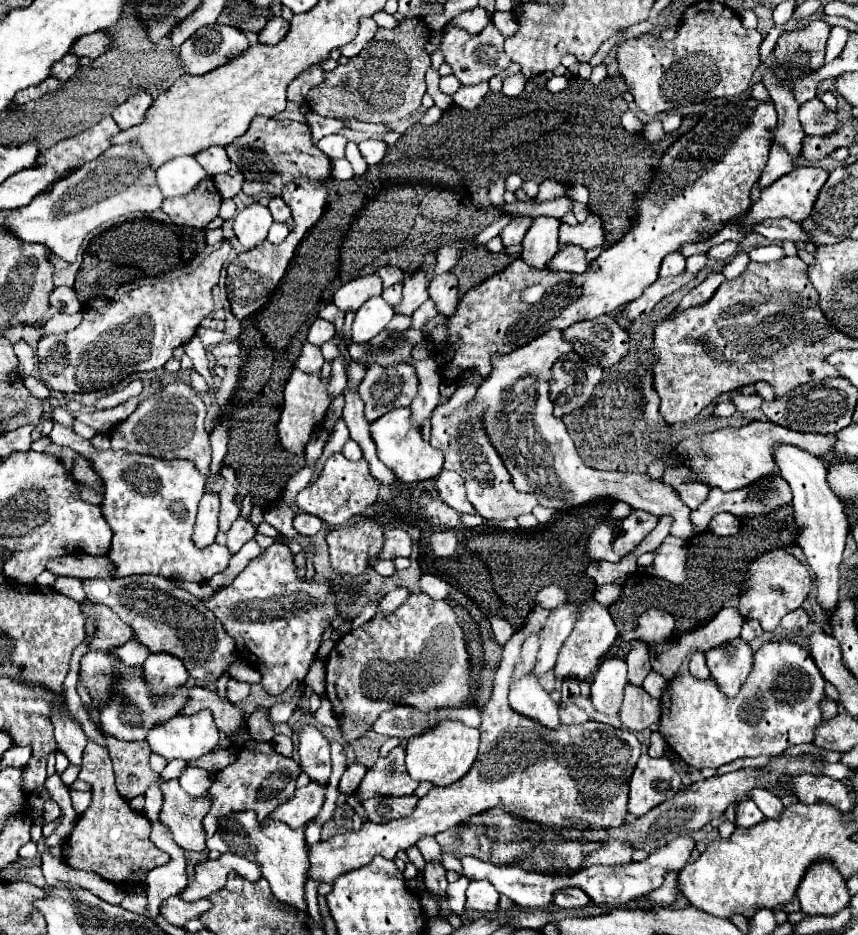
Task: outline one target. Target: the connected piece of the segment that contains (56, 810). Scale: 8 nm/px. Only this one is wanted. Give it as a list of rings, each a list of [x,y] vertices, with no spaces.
[[[48,799],[44,803],[42,816],[46,823],[54,821],[56,818],[60,816],[60,813],[61,813],[60,808],[58,804],[54,802],[54,800]]]

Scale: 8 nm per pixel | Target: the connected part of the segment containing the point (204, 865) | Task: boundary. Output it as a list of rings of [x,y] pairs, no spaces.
[[[222,854],[218,860],[208,858],[194,866],[194,876],[188,882],[188,886],[180,890],[180,898],[184,898],[186,902],[196,902],[200,898],[206,898],[208,894],[220,890],[226,884],[226,878],[232,870],[248,880],[260,878],[260,868],[256,866],[256,862],[252,864],[236,854]]]

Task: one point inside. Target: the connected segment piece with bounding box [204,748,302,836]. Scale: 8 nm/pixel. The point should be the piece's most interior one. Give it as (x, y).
(260, 781)

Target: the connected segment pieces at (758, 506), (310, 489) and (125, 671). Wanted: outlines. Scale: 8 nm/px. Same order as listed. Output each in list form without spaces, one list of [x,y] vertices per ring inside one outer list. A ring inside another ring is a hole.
[[[772,474],[768,478],[762,478],[760,482],[754,482],[746,488],[740,490],[732,490],[732,492],[724,492],[720,488],[712,488],[708,494],[708,500],[692,512],[692,522],[704,532],[708,522],[718,514],[718,512],[730,512],[734,516],[766,516],[772,514],[774,510],[780,510],[784,506],[788,506],[792,502],[792,490],[788,486],[788,482],[780,476],[780,474]]]
[[[332,454],[324,462],[324,468],[322,468],[316,484],[308,484],[304,490],[300,490],[298,500],[300,500],[304,512],[316,514],[326,524],[342,526],[350,518],[360,516],[368,506],[372,506],[376,502],[378,488],[380,488],[380,482],[376,482],[376,478],[370,474],[370,468],[368,468],[368,464],[364,460],[350,462],[342,454]],[[312,496],[316,498],[316,512],[310,512],[306,508],[306,498],[312,498]]]
[[[106,650],[106,652],[112,656],[116,674],[114,674],[108,698],[104,702],[100,702],[100,706],[98,706],[98,720],[100,720],[102,734],[112,734],[120,740],[144,740],[148,730],[152,728],[152,724],[164,722],[164,720],[176,716],[184,708],[184,704],[188,702],[190,690],[196,686],[196,680],[188,678],[186,684],[178,686],[176,692],[168,694],[164,700],[154,698],[152,690],[148,688],[148,682],[144,678],[142,666],[128,666],[112,650]]]

